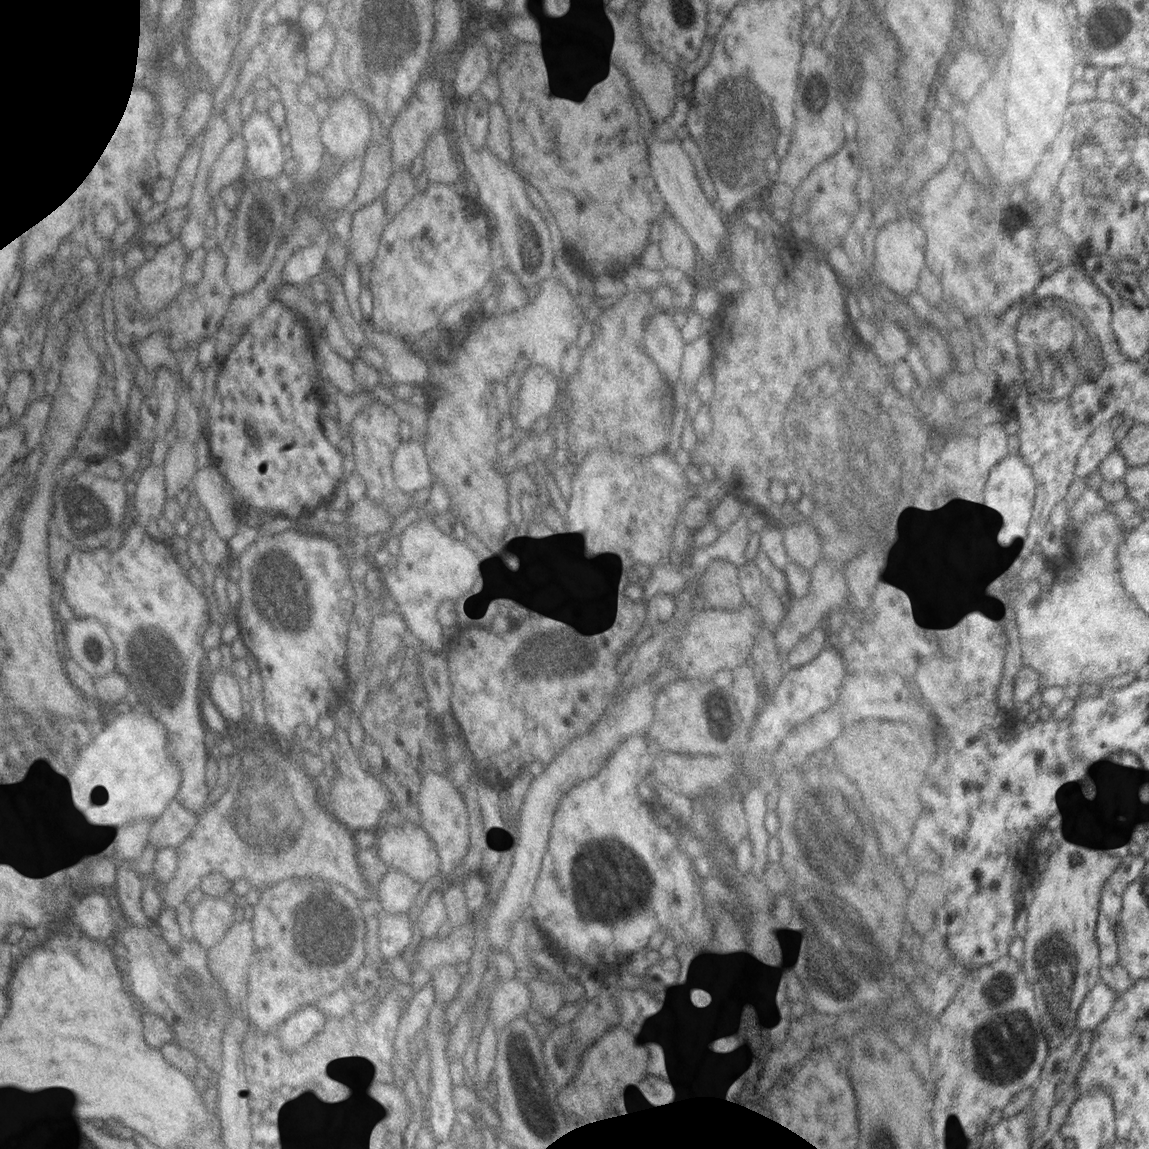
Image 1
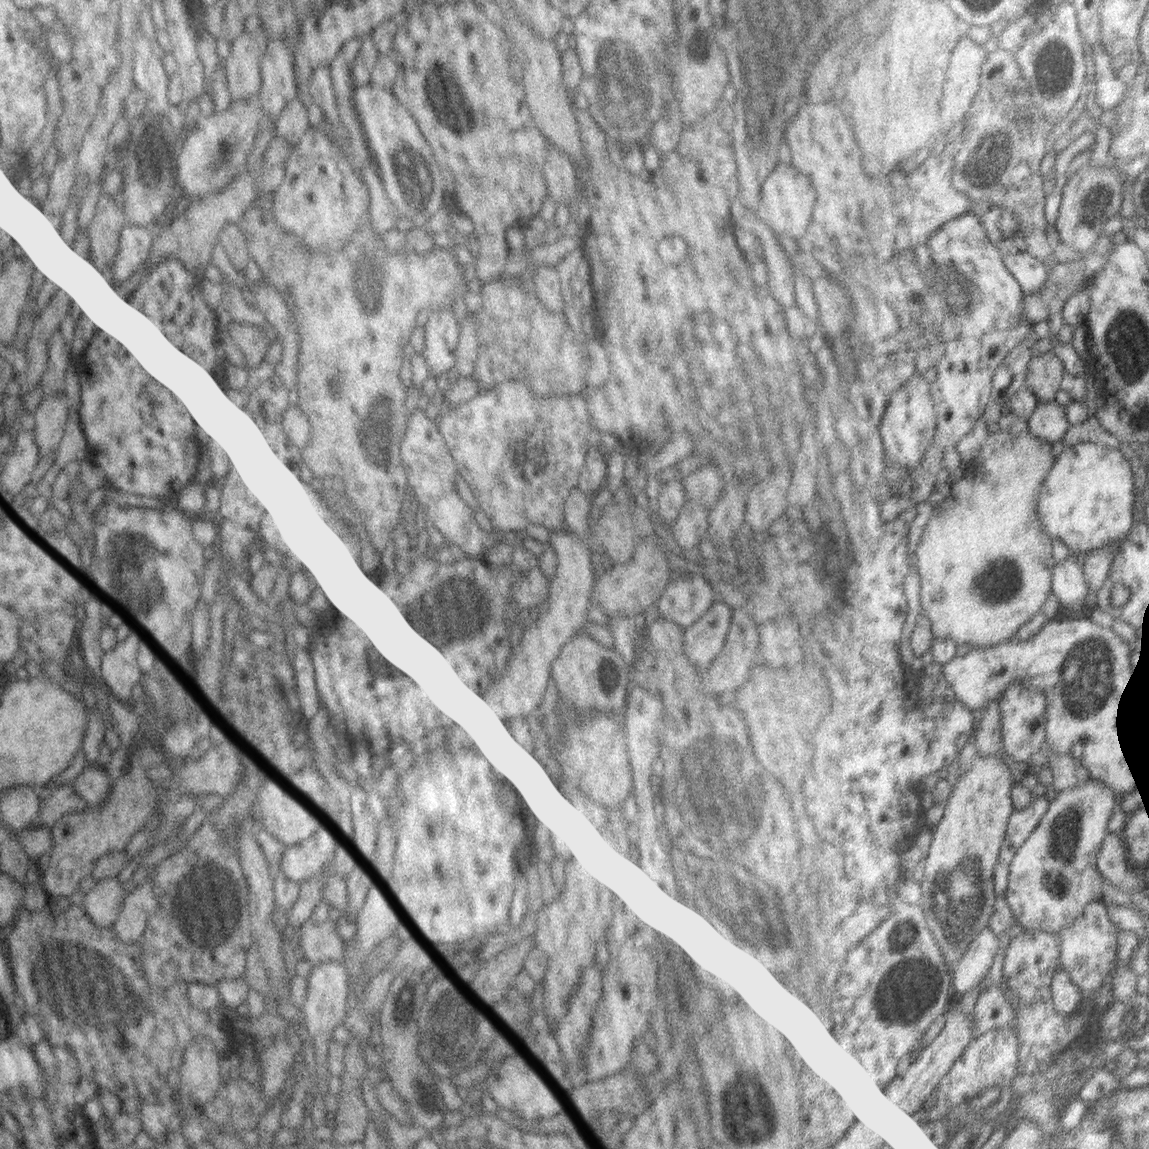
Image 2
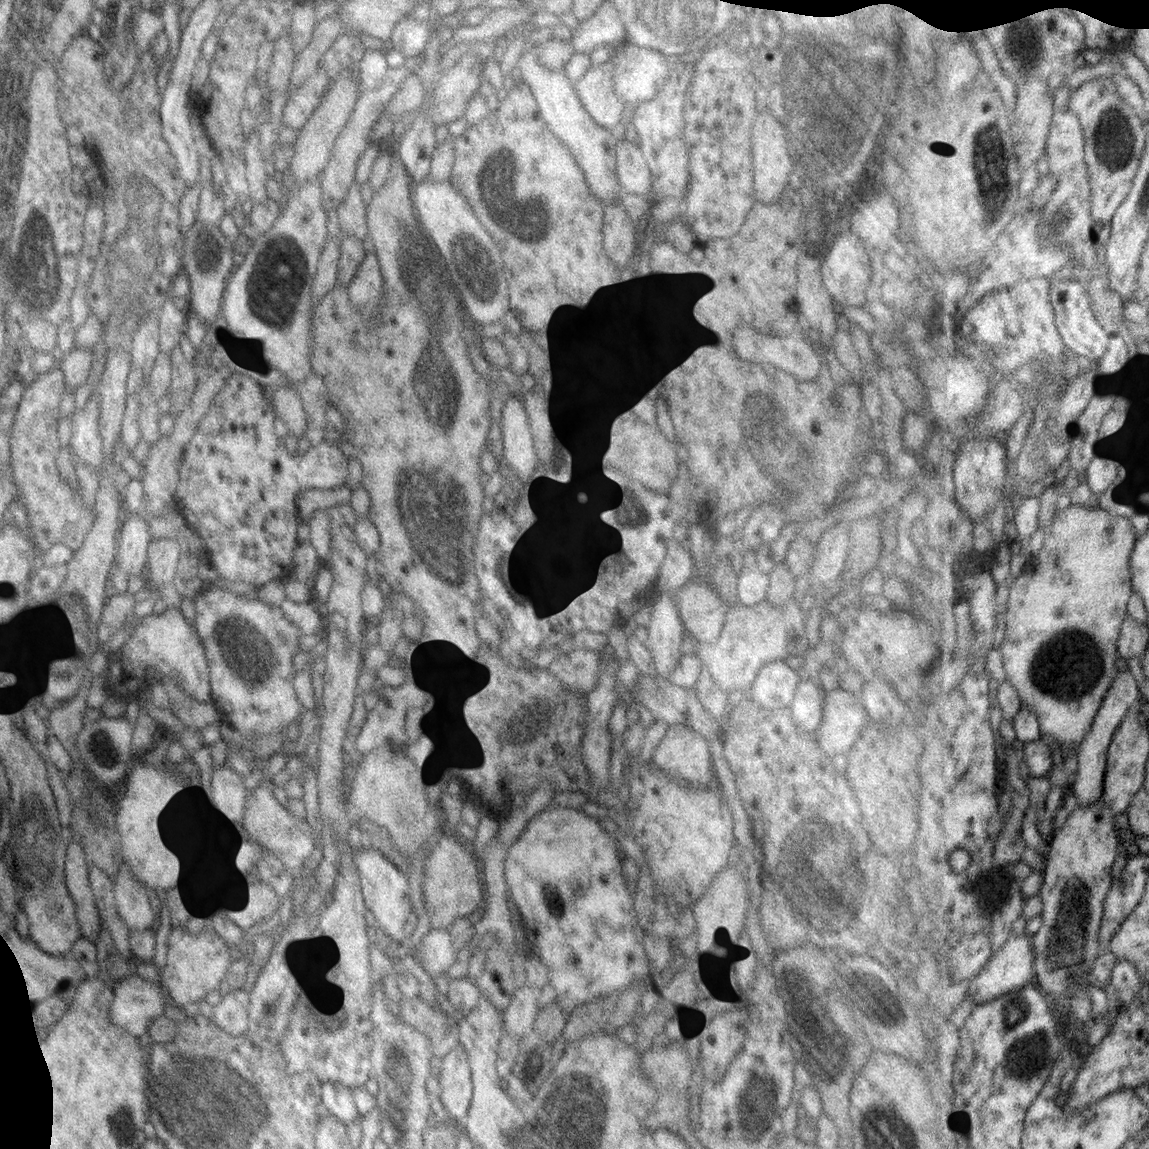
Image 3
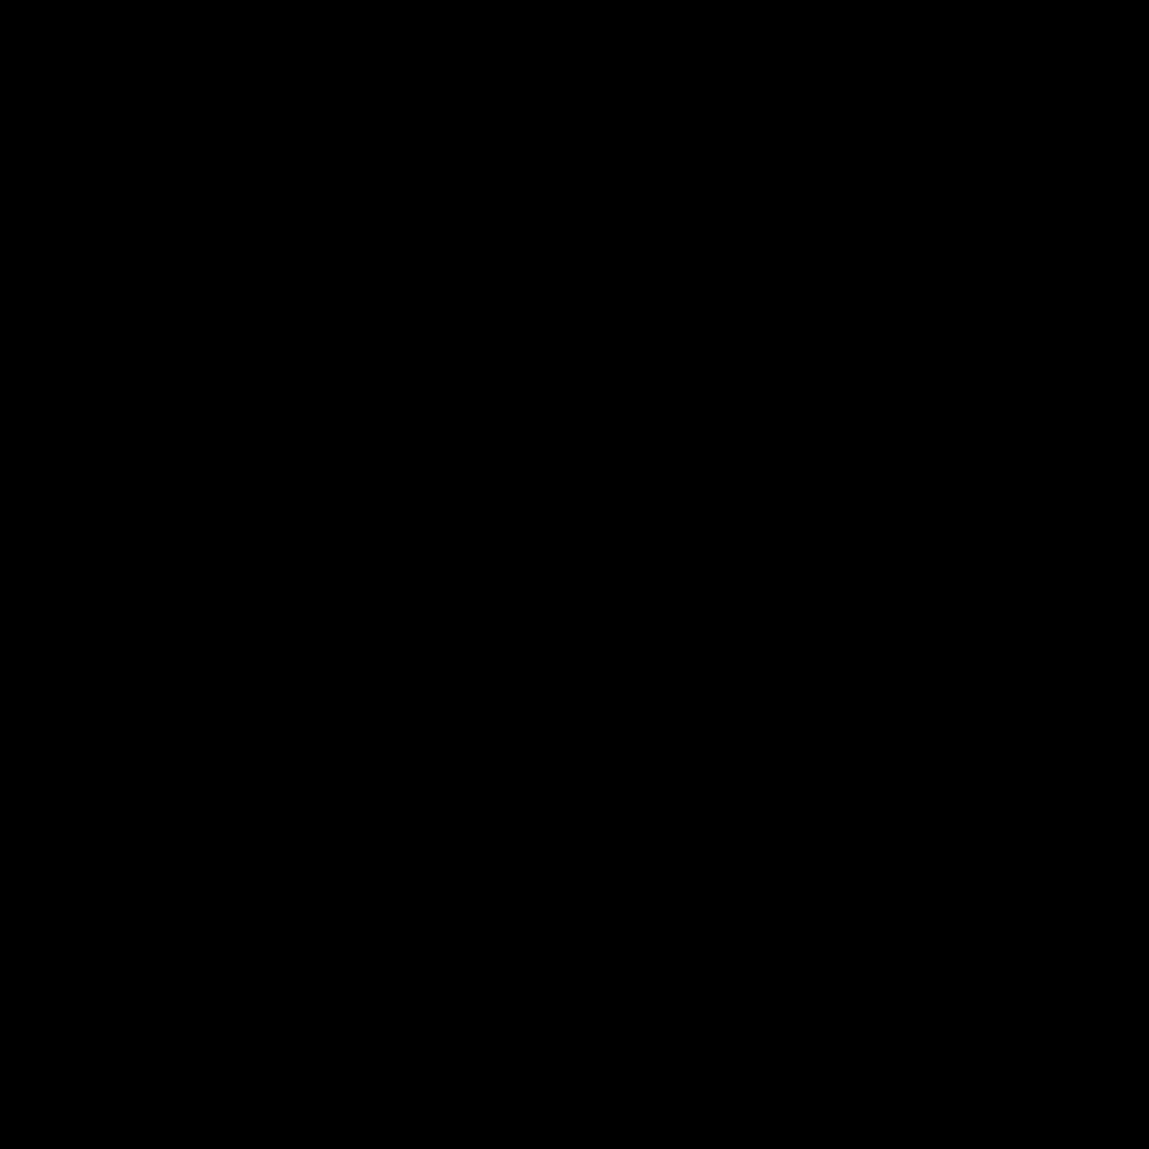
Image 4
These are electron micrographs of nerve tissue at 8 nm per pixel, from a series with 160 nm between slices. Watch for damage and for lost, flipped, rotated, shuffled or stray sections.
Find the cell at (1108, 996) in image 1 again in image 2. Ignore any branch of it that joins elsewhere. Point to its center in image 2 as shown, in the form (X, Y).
(975, 970)

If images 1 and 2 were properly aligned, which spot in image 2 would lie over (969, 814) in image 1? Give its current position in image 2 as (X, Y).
(862, 773)

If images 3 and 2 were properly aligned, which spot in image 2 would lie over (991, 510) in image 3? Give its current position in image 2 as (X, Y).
(920, 424)

